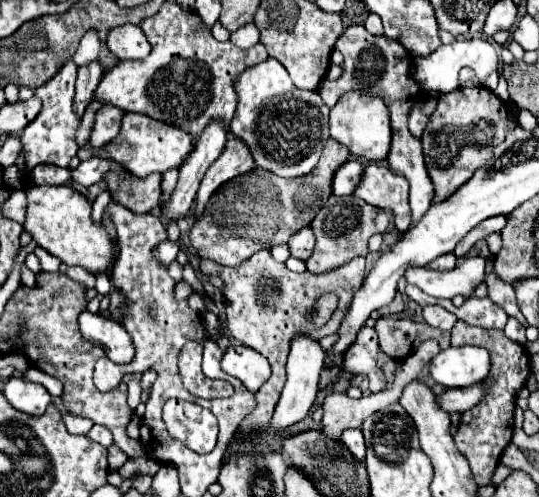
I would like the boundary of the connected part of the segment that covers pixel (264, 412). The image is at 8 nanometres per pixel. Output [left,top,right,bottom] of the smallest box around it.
[200,248,364,440]

